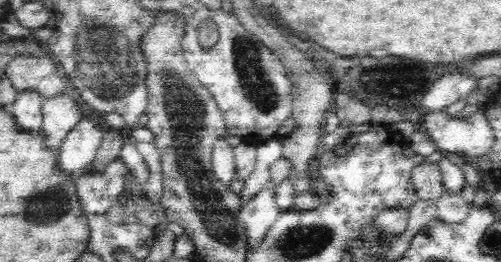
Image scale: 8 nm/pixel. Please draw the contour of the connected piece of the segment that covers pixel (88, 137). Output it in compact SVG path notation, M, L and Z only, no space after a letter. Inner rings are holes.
M83 118L70 130L58 149L58 164L64 173L78 176L95 160L106 133L94 120Z

